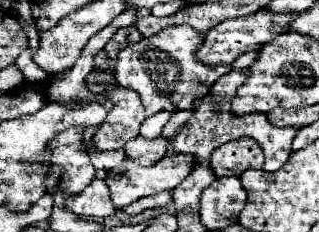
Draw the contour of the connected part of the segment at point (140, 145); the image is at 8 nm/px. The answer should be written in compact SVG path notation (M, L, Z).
M140 135L136 139L132 139L130 143L126 143L126 147L124 147L126 157L132 161L138 161L144 167L160 161L166 155L166 149L168 149L168 141L164 137L144 139Z

